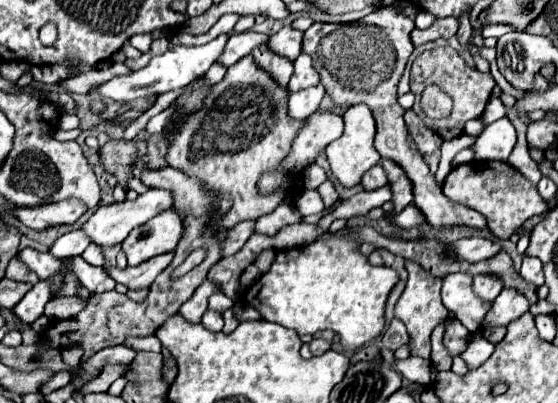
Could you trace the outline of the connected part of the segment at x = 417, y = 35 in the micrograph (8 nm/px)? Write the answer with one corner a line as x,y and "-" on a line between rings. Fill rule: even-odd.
449,16
449,18
437,18
429,28
425,30
413,30
411,32
411,40
415,46
419,44
425,44
425,42
431,42
431,40
437,40
437,38
449,38
453,36
455,32
459,30
459,20

